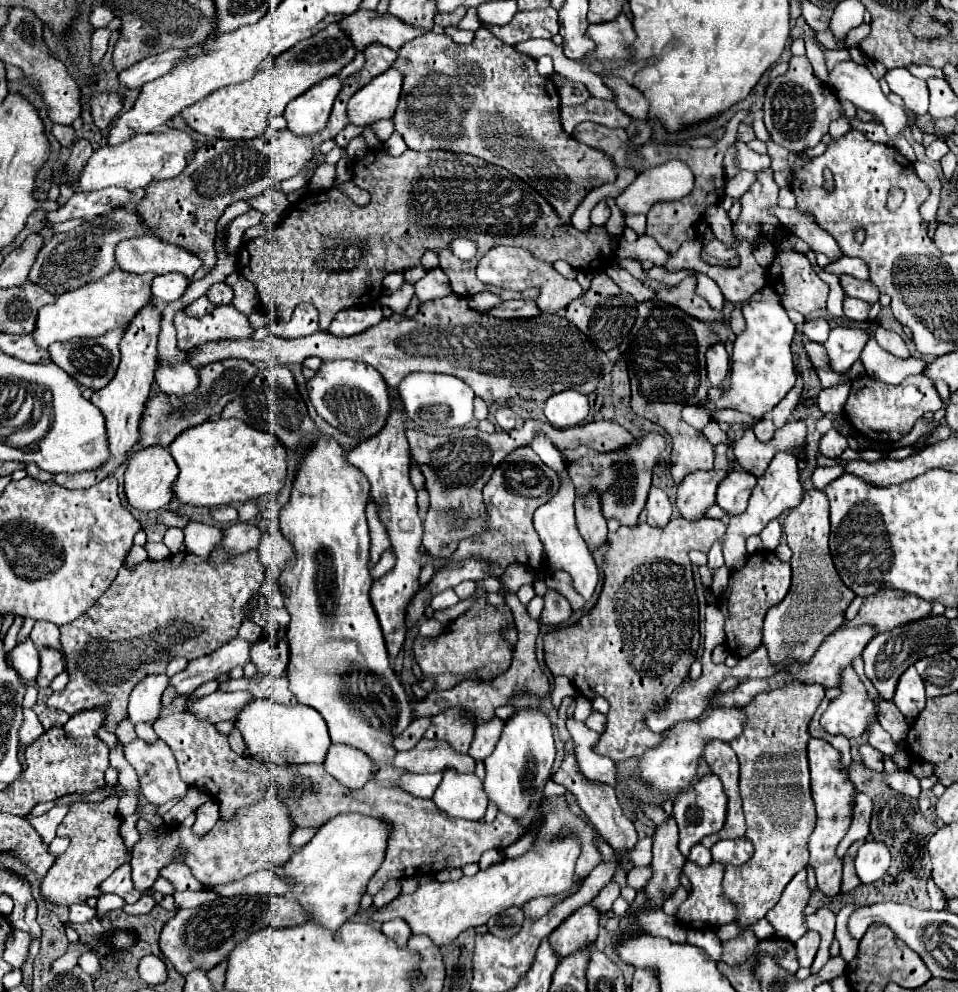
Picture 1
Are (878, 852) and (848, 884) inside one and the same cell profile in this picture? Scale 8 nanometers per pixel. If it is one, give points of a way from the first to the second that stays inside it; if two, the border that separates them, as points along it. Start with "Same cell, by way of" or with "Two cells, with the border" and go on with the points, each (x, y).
Two cells, with the border (862, 883), (855, 868), (855, 860), (859, 848), (861, 848), (861, 846), (863, 846), (863, 844), (866, 841)

